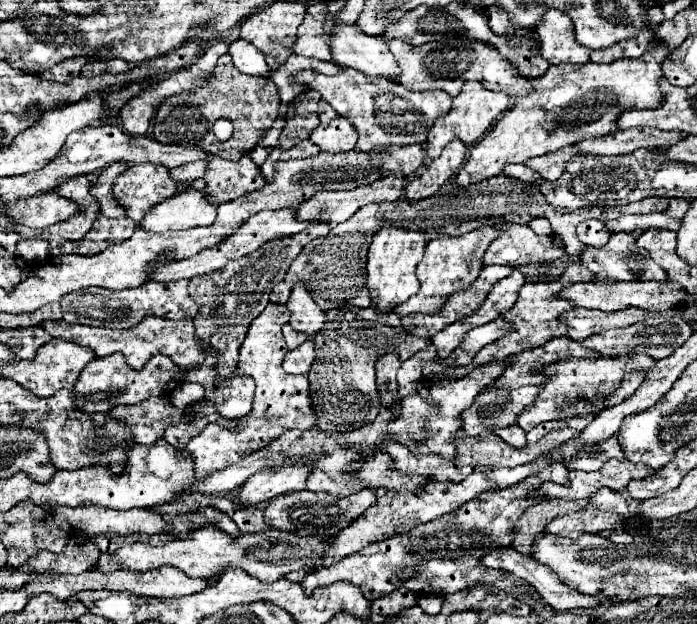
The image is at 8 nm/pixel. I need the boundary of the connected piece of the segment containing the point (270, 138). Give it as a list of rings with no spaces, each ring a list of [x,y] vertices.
[[[286,105],[280,107],[278,119],[276,119],[274,125],[262,135],[260,145],[266,145],[266,147],[276,147],[276,145],[278,145],[278,135],[280,135],[280,131],[282,131],[282,127],[284,127],[284,117],[286,117]]]

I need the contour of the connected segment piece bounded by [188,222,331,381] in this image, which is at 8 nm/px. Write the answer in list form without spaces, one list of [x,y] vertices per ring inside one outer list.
[[[311,223],[298,234],[276,241],[266,241],[260,249],[256,249],[256,253],[228,261],[224,269],[190,281],[188,293],[198,305],[198,315],[194,317],[196,339],[212,353],[212,357],[216,357],[216,373],[222,381],[230,381],[230,375],[236,371],[236,357],[248,325],[254,321],[256,315],[264,311],[272,289],[280,283],[280,279],[284,279],[289,266],[303,247],[317,238],[325,237],[330,229],[328,223]]]

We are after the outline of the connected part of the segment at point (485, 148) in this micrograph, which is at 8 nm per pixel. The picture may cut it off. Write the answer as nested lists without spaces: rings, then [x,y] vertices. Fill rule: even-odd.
[[[660,43],[656,49],[646,51],[638,59],[618,59],[612,63],[584,63],[584,65],[550,65],[540,77],[530,77],[532,89],[514,99],[514,105],[494,129],[478,141],[464,167],[456,175],[456,183],[466,187],[476,181],[504,173],[506,165],[526,163],[532,157],[558,151],[584,139],[608,135],[616,131],[616,117],[624,109],[652,109],[660,105],[658,77],[662,75],[660,63],[670,49]]]

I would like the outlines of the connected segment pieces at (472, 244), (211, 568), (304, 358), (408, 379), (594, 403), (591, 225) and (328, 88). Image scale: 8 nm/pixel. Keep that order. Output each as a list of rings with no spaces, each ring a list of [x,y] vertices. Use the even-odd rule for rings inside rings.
[[[480,227],[476,231],[470,231],[466,235],[458,235],[458,237],[436,237],[426,245],[426,253],[424,259],[420,261],[418,267],[418,279],[420,279],[420,291],[416,295],[412,295],[404,305],[398,305],[394,309],[394,313],[408,315],[408,313],[438,313],[446,299],[456,293],[456,291],[464,291],[468,289],[468,285],[472,285],[472,281],[476,281],[476,277],[480,275],[484,263],[484,251],[488,249],[490,241],[496,239],[498,231],[494,227]]]
[[[204,527],[186,537],[176,537],[164,545],[150,545],[150,543],[130,543],[114,553],[102,553],[96,567],[100,571],[116,571],[116,569],[130,569],[130,571],[148,571],[160,565],[174,565],[182,569],[188,577],[202,577],[208,579],[216,573],[224,573],[228,569],[244,569],[252,577],[272,583],[280,577],[286,577],[290,571],[316,565],[316,557],[320,557],[320,549],[324,549],[324,541],[332,541],[332,537],[302,537],[300,531],[280,531],[280,529],[266,529],[244,533],[240,537],[228,537],[228,533],[220,533],[220,529]]]
[[[306,339],[294,351],[288,351],[284,357],[284,369],[292,375],[306,375],[314,363],[314,341]]]
[[[430,343],[428,349],[422,349],[420,353],[414,353],[404,365],[398,369],[398,385],[400,385],[400,397],[412,395],[418,389],[418,381],[422,375],[422,365],[436,359],[436,349]]]
[[[624,355],[624,357],[602,357],[602,359],[568,359],[558,361],[554,365],[544,367],[544,373],[550,377],[544,385],[540,385],[540,397],[518,417],[518,425],[524,431],[530,431],[542,421],[552,419],[564,419],[574,415],[588,415],[588,413],[600,413],[604,407],[604,399],[612,395],[624,375],[634,369],[652,369],[654,361],[648,355]]]
[[[584,221],[578,225],[576,233],[584,245],[592,245],[592,247],[602,247],[610,237],[610,231],[602,221]]]
[[[344,69],[340,75],[326,77],[320,73],[304,71],[298,73],[298,81],[306,83],[310,89],[318,91],[324,101],[328,101],[338,115],[348,117],[358,129],[358,143],[354,151],[372,151],[386,145],[424,145],[434,121],[448,113],[452,99],[444,91],[408,91],[390,79],[368,81],[362,73],[354,69]]]

